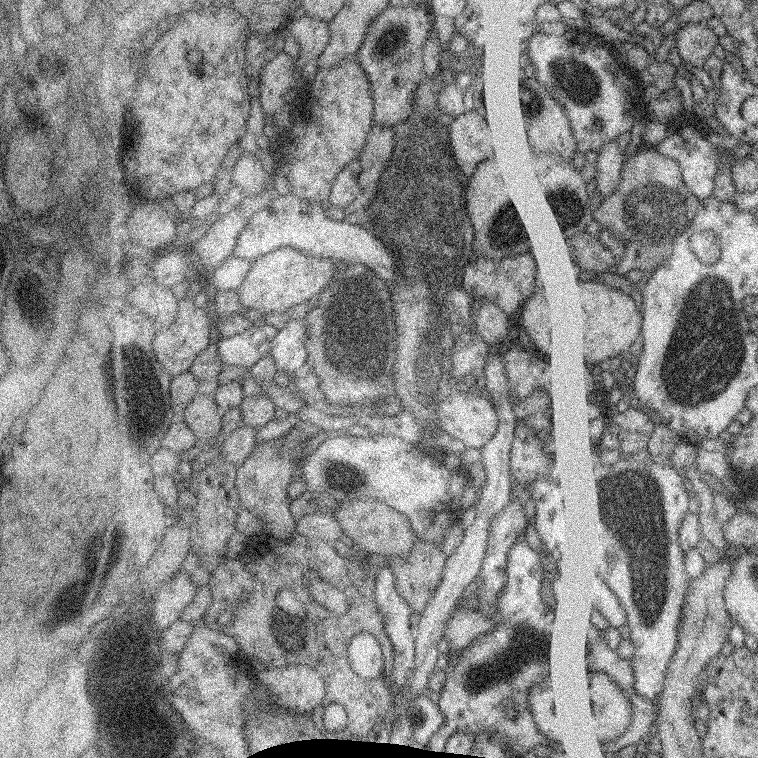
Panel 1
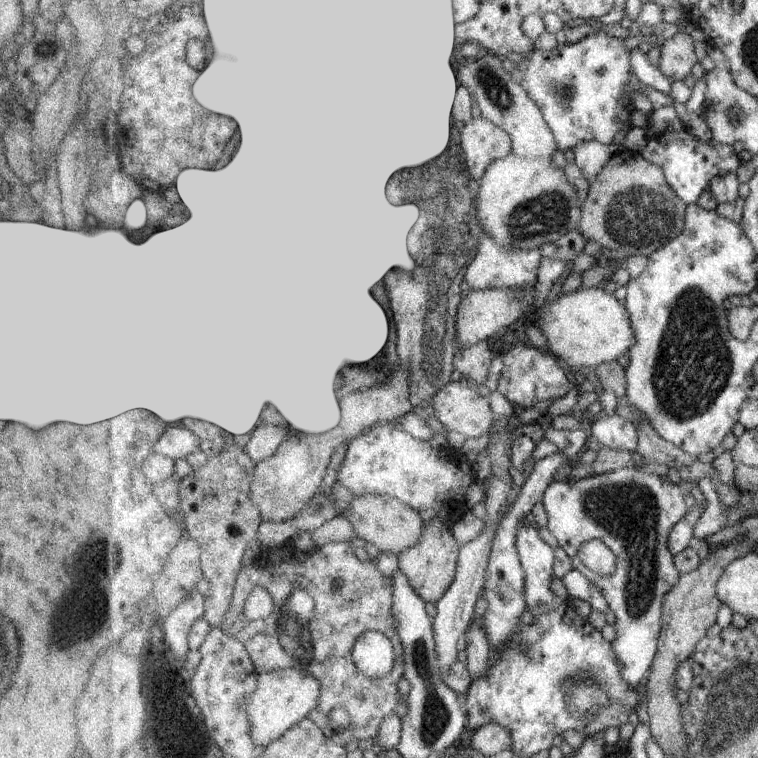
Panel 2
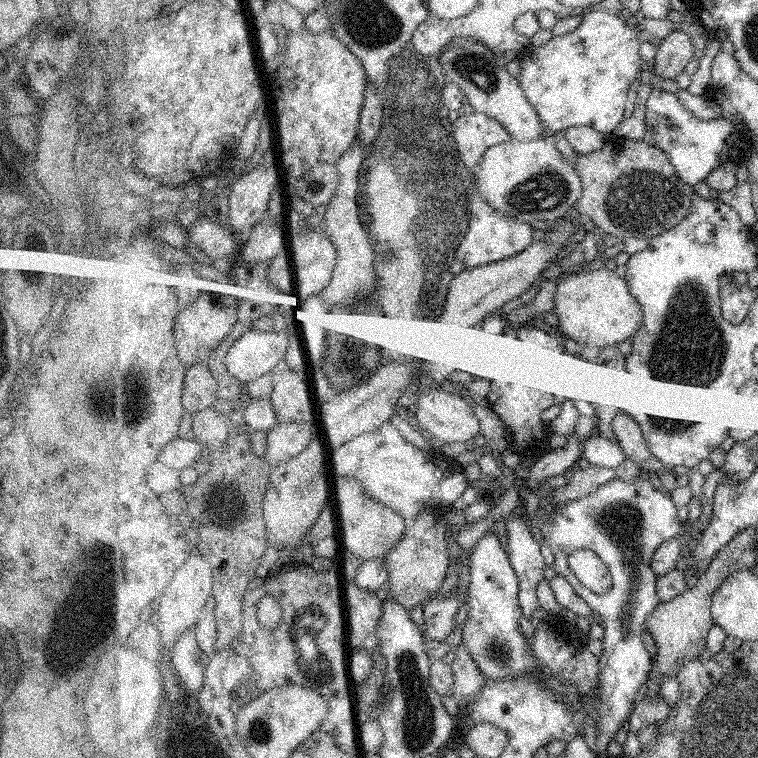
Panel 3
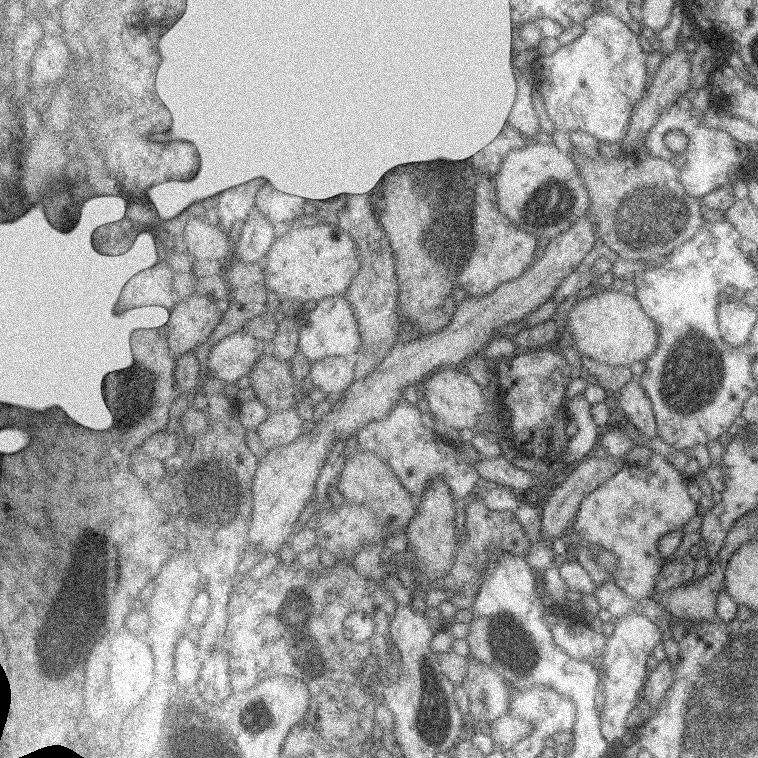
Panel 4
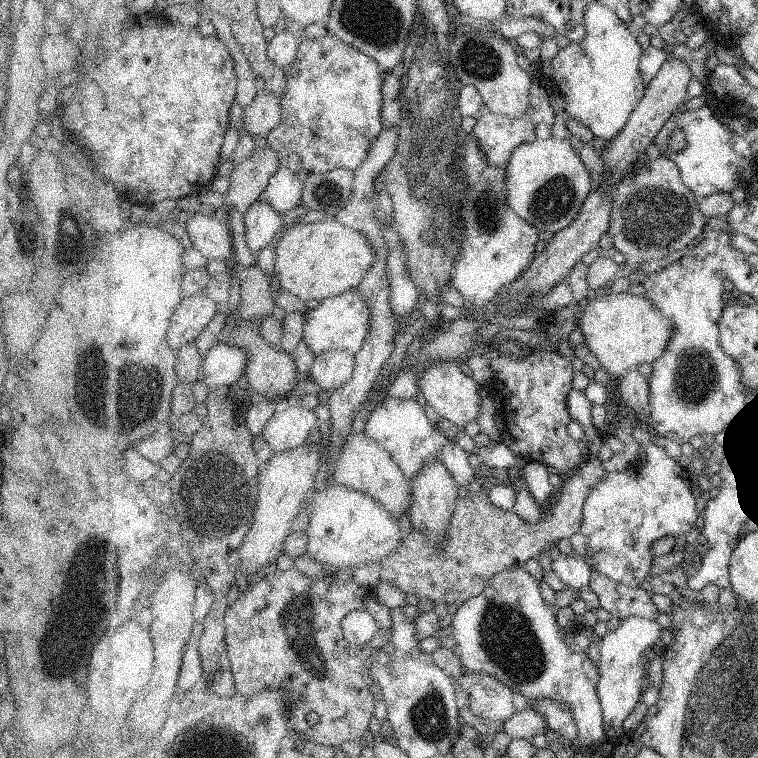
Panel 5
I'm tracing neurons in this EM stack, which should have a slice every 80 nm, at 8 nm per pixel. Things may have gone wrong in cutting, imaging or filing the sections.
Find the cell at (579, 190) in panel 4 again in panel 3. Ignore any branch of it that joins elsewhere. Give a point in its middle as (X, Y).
(528, 181)

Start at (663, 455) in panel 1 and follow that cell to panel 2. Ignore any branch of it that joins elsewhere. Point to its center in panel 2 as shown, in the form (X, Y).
(653, 449)

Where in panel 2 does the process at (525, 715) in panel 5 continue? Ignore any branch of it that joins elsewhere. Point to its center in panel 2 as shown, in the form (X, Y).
(492, 739)

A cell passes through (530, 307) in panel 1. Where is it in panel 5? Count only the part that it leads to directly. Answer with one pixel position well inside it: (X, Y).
(624, 330)

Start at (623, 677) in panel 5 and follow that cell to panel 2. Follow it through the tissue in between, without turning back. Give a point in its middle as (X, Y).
(634, 512)

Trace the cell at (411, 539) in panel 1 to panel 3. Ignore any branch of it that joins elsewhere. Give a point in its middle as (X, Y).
(373, 531)

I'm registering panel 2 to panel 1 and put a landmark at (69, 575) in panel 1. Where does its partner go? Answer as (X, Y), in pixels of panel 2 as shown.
(83, 581)

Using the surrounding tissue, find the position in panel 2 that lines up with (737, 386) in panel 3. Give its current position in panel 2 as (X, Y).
(740, 401)

